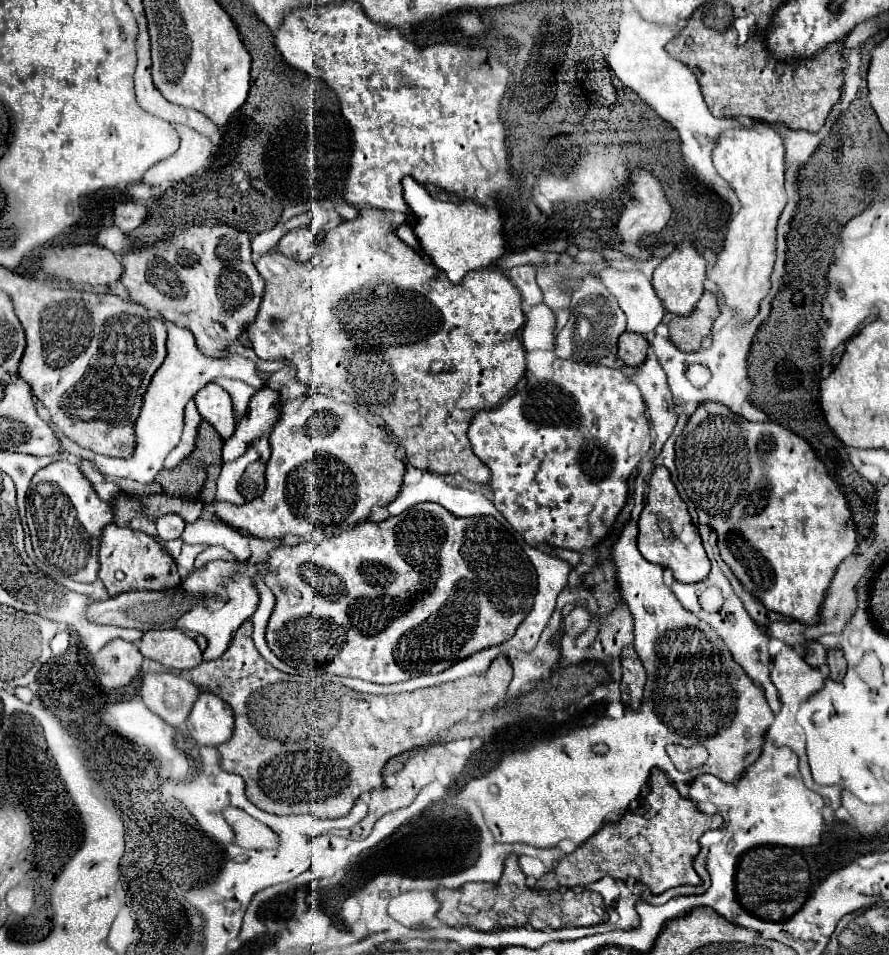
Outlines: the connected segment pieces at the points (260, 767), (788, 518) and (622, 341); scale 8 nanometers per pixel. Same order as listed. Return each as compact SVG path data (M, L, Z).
M251 621L241 623L231 645L219 659L203 661L191 669L191 681L199 689L215 693L231 705L235 729L233 737L217 747L221 753L221 767L241 775L247 785L247 799L267 813L313 813L323 819L343 817L351 811L361 793L381 787L381 769L391 757L415 747L431 745L439 731L453 725L453 683L399 695L355 693L341 683L325 681L321 677L309 679L277 671L265 663L259 651L255 651L251 631Z
M707 401L707 403L701 403L695 409L695 413L689 417L689 421L687 421L687 425L685 425L683 433L681 433L681 439L675 441L675 463L677 463L677 471L679 471L679 481L685 487L687 497L697 507L699 523L705 523L705 525L715 529L715 533L719 537L721 557L733 569L733 573L743 583L743 587L747 591L751 591L769 611L787 615L787 617L791 617L795 621L801 621L805 625L817 625L823 599L827 595L827 589L831 585L831 579L833 579L837 567L841 565L843 559L851 557L857 551L857 533L855 533L855 525L853 525L851 511L849 511L845 495L841 493L837 483L829 477L825 465L817 459L811 445L805 439L801 439L799 435L795 435L793 431L783 429L779 423L773 423L773 421L771 423L751 423L751 421L735 415L725 405Z
M623 333L619 337L619 357L623 359L625 365L631 365L631 367L641 365L647 357L647 349L649 349L649 343L639 333Z

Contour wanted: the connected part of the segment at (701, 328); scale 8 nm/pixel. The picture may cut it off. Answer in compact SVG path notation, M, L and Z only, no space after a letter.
M705 291L689 317L673 317L673 321L669 323L671 341L683 351L699 351L703 339L711 333L711 327L719 313L721 311L717 297Z

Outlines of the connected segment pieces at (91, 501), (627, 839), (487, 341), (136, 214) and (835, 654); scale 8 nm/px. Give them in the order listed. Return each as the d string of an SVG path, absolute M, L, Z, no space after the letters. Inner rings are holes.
M55 461L55 463L39 469L35 479L31 479L31 491L29 491L29 499L27 499L27 523L29 523L29 531L31 531L33 551L41 563L59 569L63 575L71 577L73 581L93 583L97 579L99 537L101 537L105 525L109 525L111 521L113 521L113 513L111 513L109 503L103 503L95 495L95 491L91 489L91 483L81 475L79 465L75 465L71 461Z
M659 773L651 779L651 793L647 801L651 809L643 817L625 813L619 823L605 825L599 833L587 839L575 853L563 857L553 873L559 887L589 885L605 875L613 879L635 879L651 889L653 895L659 895L671 887L679 885L699 885L701 877L693 869L693 859L699 853L699 837L711 829L711 821L701 813L695 803L675 789L673 783L667 783L665 775Z
M361 209L359 217L355 221L343 221L341 225L335 225L321 235L319 249L313 253L313 257L307 263L291 261L285 255L269 251L267 255L261 255L261 259L255 263L259 275L265 281L265 293L263 301L257 313L257 319L253 325L247 327L247 335L251 339L253 351L259 359L271 359L279 361L285 359L295 367L295 379L307 385L307 393L319 393L323 389L341 389L345 393L355 393L357 403L363 405L373 413L379 415L387 427L393 431L393 435L399 439L399 445L407 453L409 465L425 471L433 471L439 475L455 475L461 473L469 481L487 483L491 477L489 467L471 451L471 443L467 439L467 429L471 419L479 409L495 409L501 399L519 383L519 379L525 375L525 347L521 341L521 329L525 323L525 315L521 309L521 293L519 289L509 281L507 273L501 269L495 271L473 271L463 277L463 283L455 285L439 271L433 263L427 263L417 251L413 251L409 245L405 245L397 235L395 229L399 225L407 223L405 213L397 211L377 211L377 209Z
M117 203L113 217L115 217L115 225L125 231L131 233L133 229L137 229L145 217L147 217L147 207L145 205L137 205L137 203Z
M833 649L827 653L827 665L829 665L829 671L831 671L831 679L833 681L839 681L843 679L845 671L847 671L847 663L845 663L845 657L841 653L841 649Z

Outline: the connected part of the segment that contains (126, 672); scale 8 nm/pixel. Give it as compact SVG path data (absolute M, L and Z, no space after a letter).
M113 639L93 657L97 677L107 689L129 685L139 673L141 661L143 655L137 649L137 645L123 639Z

